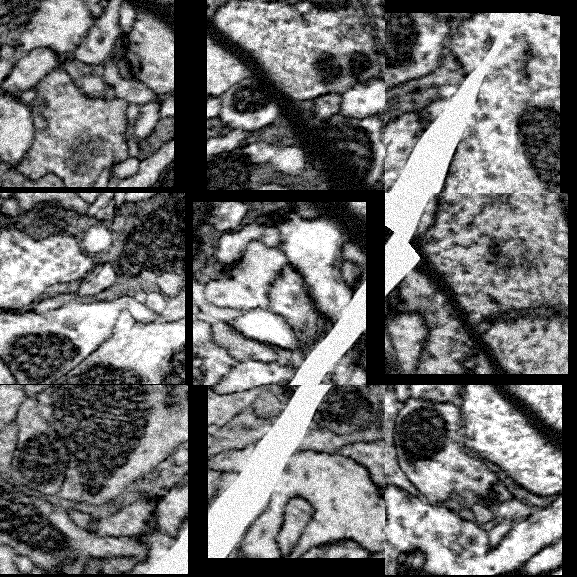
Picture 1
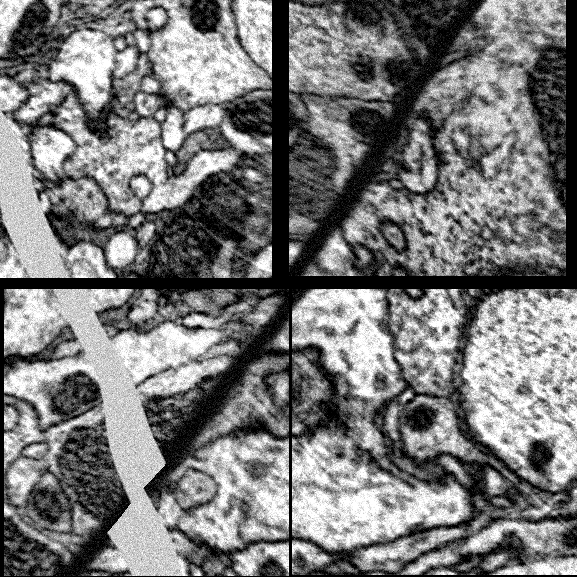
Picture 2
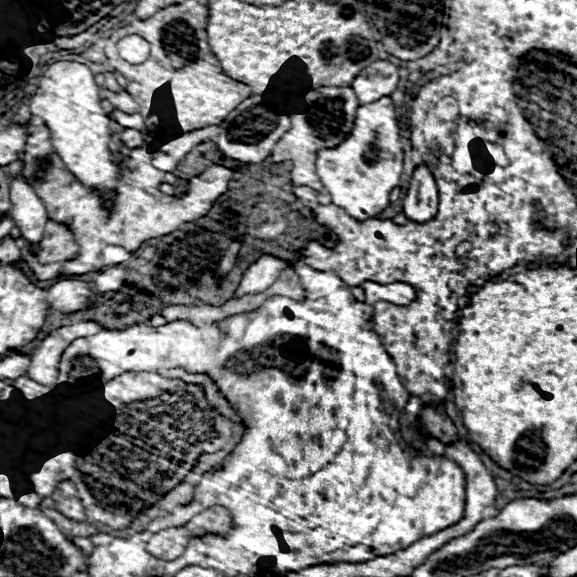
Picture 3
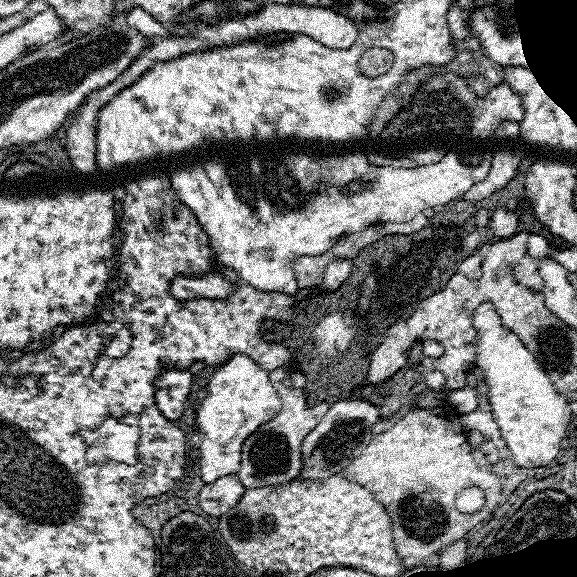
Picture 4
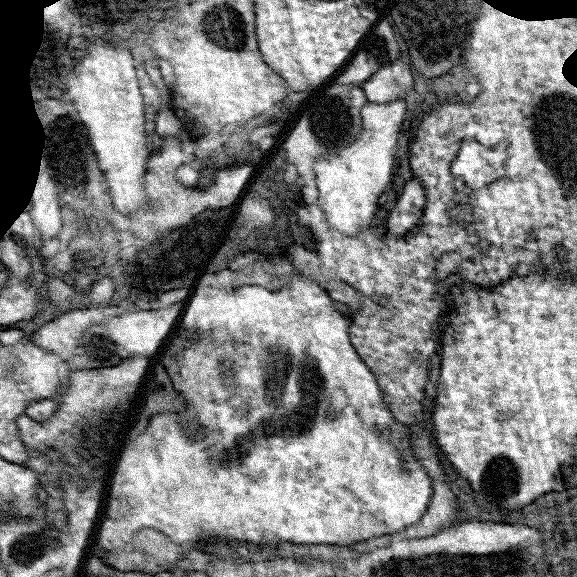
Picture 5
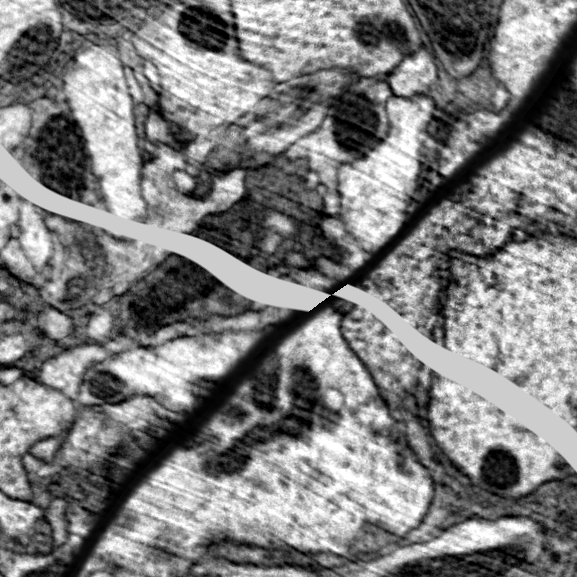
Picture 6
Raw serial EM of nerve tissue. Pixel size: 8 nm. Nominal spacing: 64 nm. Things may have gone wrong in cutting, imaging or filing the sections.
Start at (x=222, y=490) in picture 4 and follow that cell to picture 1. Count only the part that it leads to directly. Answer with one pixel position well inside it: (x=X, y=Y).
(x=368, y=100)

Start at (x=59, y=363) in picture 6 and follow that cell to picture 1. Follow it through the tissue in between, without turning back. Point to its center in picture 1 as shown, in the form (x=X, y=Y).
(x=48, y=305)

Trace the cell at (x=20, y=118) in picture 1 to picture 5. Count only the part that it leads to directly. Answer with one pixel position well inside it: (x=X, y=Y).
(x=45, y=201)

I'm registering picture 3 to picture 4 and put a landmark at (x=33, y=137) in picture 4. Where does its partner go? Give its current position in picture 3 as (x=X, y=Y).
(x=526, y=499)

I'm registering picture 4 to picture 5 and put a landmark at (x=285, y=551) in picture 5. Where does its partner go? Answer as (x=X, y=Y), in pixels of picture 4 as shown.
(x=210, y=39)

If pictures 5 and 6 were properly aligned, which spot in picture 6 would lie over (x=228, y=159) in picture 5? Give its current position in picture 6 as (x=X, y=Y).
(x=220, y=164)

